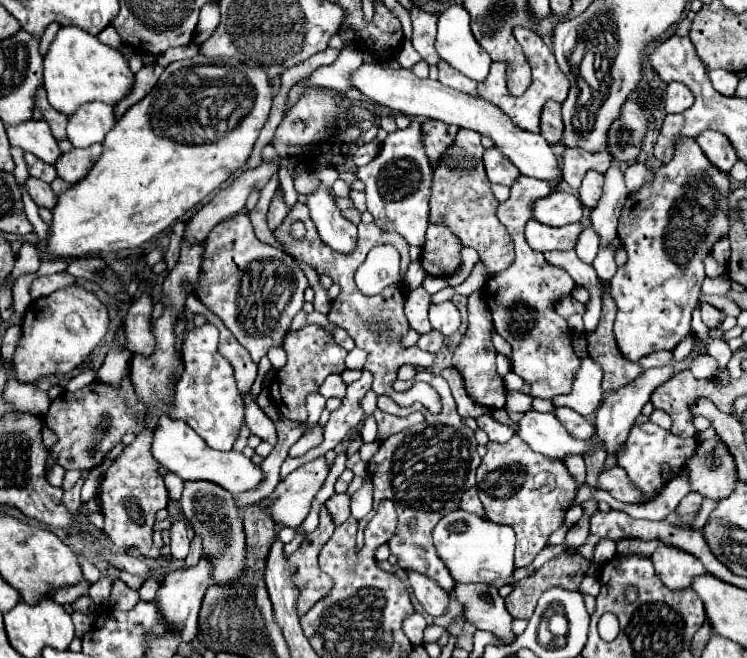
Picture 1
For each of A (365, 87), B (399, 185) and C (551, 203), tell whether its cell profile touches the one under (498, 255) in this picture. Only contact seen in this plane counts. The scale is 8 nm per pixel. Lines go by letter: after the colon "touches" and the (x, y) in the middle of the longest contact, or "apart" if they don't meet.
A: touches (473, 129)
B: touches (430, 196)
C: apart

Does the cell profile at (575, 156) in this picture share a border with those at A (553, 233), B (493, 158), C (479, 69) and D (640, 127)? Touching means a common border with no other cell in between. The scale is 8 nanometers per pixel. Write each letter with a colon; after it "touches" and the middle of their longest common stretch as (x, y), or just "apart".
A: apart
B: apart
C: apart
D: touches (610, 155)

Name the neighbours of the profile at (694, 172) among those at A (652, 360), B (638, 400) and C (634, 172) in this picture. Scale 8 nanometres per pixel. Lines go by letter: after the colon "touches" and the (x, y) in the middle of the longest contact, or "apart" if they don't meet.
A: touches (653, 352)
B: touches (681, 340)
C: touches (646, 181)

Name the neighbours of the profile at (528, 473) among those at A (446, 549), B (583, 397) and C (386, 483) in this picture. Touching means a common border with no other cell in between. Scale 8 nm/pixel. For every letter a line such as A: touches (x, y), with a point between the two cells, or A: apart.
A: touches (515, 536)
B: apart
C: touches (475, 472)

